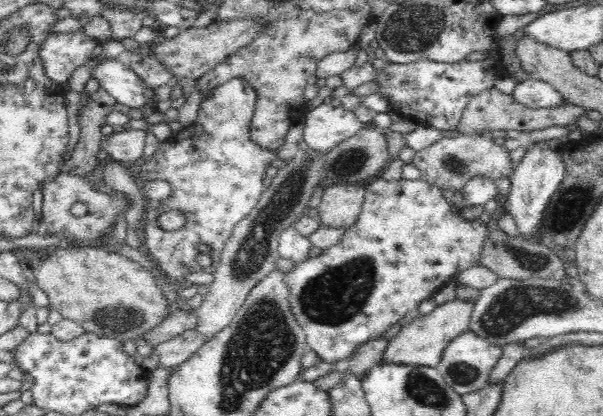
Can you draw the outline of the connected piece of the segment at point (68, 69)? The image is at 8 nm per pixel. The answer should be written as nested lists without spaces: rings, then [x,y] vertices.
[[[84,28],[75,32],[51,32],[38,51],[38,60],[52,82],[64,84],[98,50],[99,45],[84,33]]]

